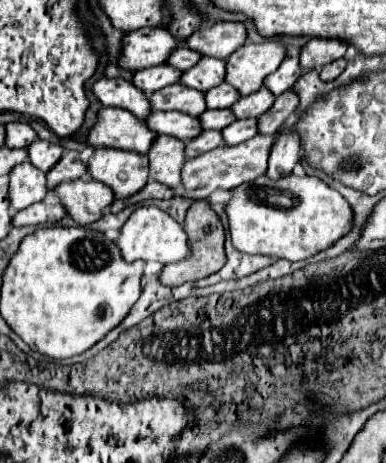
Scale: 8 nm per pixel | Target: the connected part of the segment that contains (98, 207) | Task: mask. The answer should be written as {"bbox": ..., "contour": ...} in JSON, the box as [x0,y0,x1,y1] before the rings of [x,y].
{"bbox":[54,178,116,226],"contour":[[[92,178],[64,182],[54,192],[66,206],[68,216],[72,216],[80,226],[98,222],[104,216],[104,210],[116,200],[114,192],[106,184],[100,184]]]}

